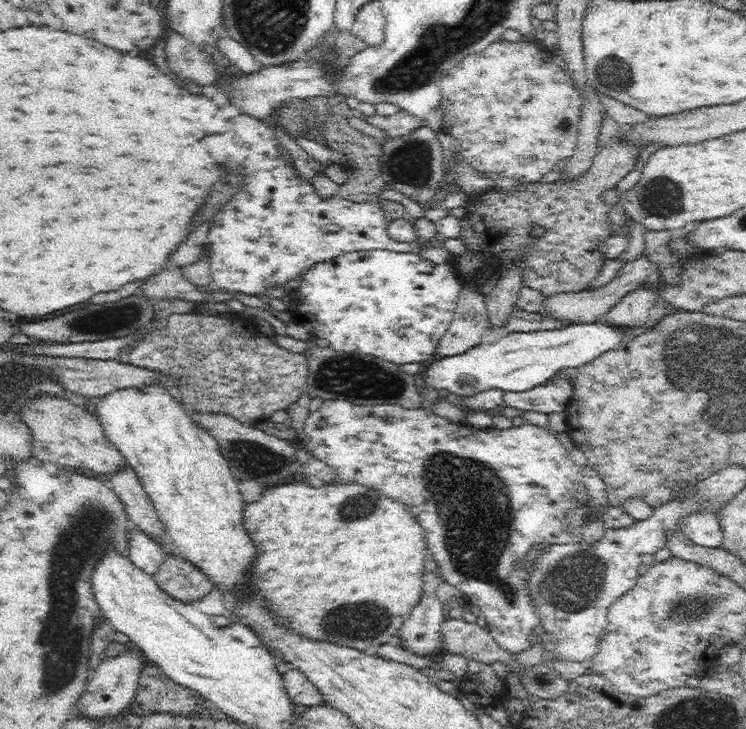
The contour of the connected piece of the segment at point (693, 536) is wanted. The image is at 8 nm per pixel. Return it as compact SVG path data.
M694 512L680 522L680 531L694 544L703 547L720 547L723 532L717 517L717 512Z

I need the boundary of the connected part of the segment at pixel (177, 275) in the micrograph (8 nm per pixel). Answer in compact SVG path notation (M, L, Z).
M168 266L160 274L152 276L146 280L146 284L140 288L140 293L144 293L150 300L160 300L163 298L173 300L179 298L182 300L194 300L197 305L198 300L210 300L210 296L201 292L196 284L188 281L184 277L184 271L181 267Z

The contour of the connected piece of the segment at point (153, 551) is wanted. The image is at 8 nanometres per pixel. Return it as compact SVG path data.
M136 528L129 532L127 538L129 559L144 572L156 576L158 569L166 557L160 541Z

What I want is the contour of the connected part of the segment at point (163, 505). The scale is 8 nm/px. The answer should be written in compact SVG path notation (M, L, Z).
M152 383L138 388L116 389L100 397L95 415L104 434L127 460L142 481L159 519L163 522L170 553L184 557L200 567L211 580L226 592L238 588L236 582L246 580L246 572L256 558L256 548L242 528L245 502L239 491L238 481L222 455L218 441L202 425L192 419L183 403L180 403L162 383Z

